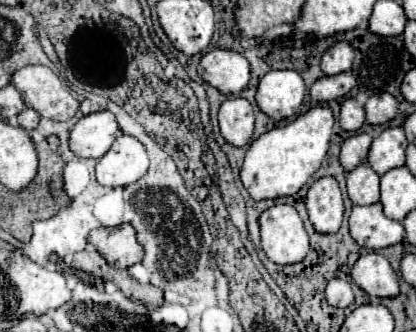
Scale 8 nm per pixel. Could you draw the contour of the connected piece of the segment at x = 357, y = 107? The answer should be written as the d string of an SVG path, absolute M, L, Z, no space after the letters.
M346 99L342 103L338 123L344 131L358 131L364 125L364 107L356 99Z

